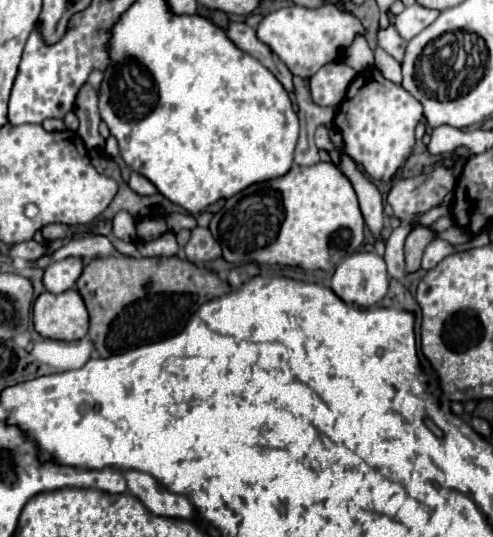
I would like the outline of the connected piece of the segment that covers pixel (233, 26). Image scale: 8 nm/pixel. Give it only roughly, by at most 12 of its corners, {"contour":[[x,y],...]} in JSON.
{"contour":[[230,22],[226,36],[260,60],[288,90],[294,92],[286,64],[256,38],[244,22]]}

